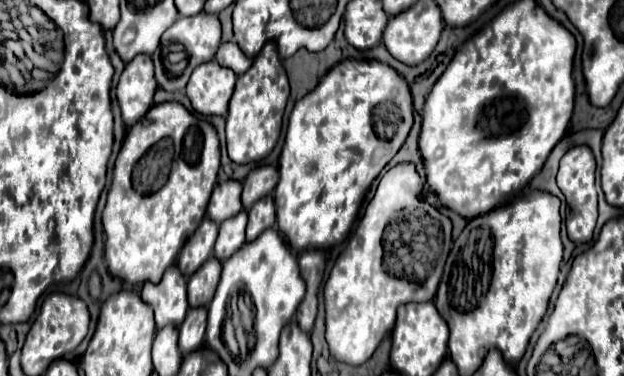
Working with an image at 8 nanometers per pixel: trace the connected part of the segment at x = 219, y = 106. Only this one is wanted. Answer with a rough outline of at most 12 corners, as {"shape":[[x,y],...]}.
{"shape":[[213,59],[195,67],[187,97],[227,115],[237,75]]}

